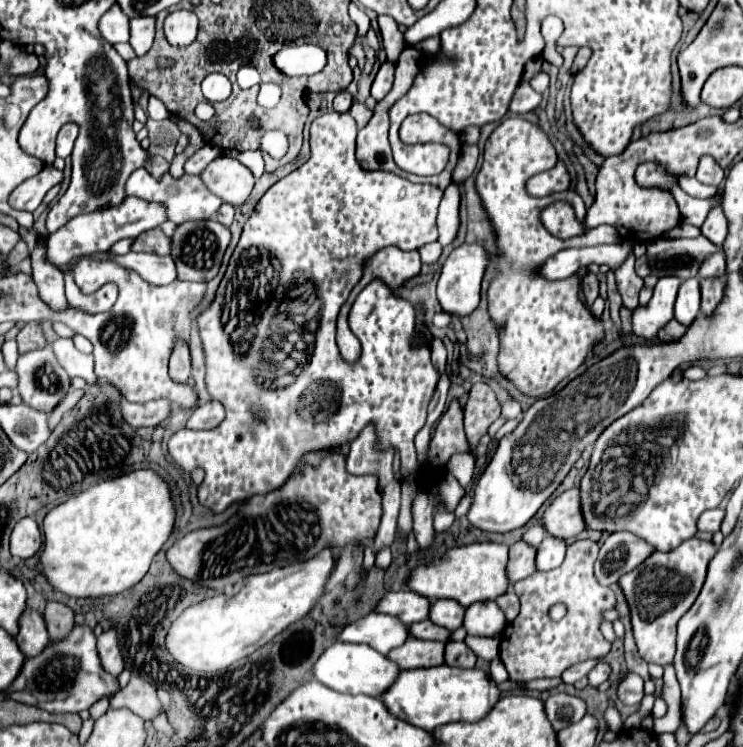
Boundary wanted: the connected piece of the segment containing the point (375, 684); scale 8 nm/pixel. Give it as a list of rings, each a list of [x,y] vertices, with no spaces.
[[[343,641],[333,643],[325,653],[317,659],[313,667],[313,675],[317,681],[327,685],[333,691],[349,693],[349,695],[369,695],[369,697],[381,697],[385,689],[397,679],[397,665],[389,661],[389,657],[377,653],[375,649],[369,649],[369,645],[345,645]]]

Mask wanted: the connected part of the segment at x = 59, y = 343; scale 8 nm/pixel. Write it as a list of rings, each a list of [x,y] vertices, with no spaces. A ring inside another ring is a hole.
[[[57,339],[51,347],[59,365],[69,373],[69,377],[83,377],[87,383],[93,383],[97,379],[97,375],[93,373],[91,355],[77,351],[71,339]]]

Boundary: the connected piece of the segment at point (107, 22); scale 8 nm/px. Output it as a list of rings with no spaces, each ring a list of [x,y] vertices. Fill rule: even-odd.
[[[117,3],[111,5],[111,9],[103,13],[99,21],[99,33],[111,45],[129,41],[129,17],[121,13],[121,7]]]

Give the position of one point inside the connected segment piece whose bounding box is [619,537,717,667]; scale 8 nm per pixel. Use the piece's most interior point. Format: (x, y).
(660, 591)

